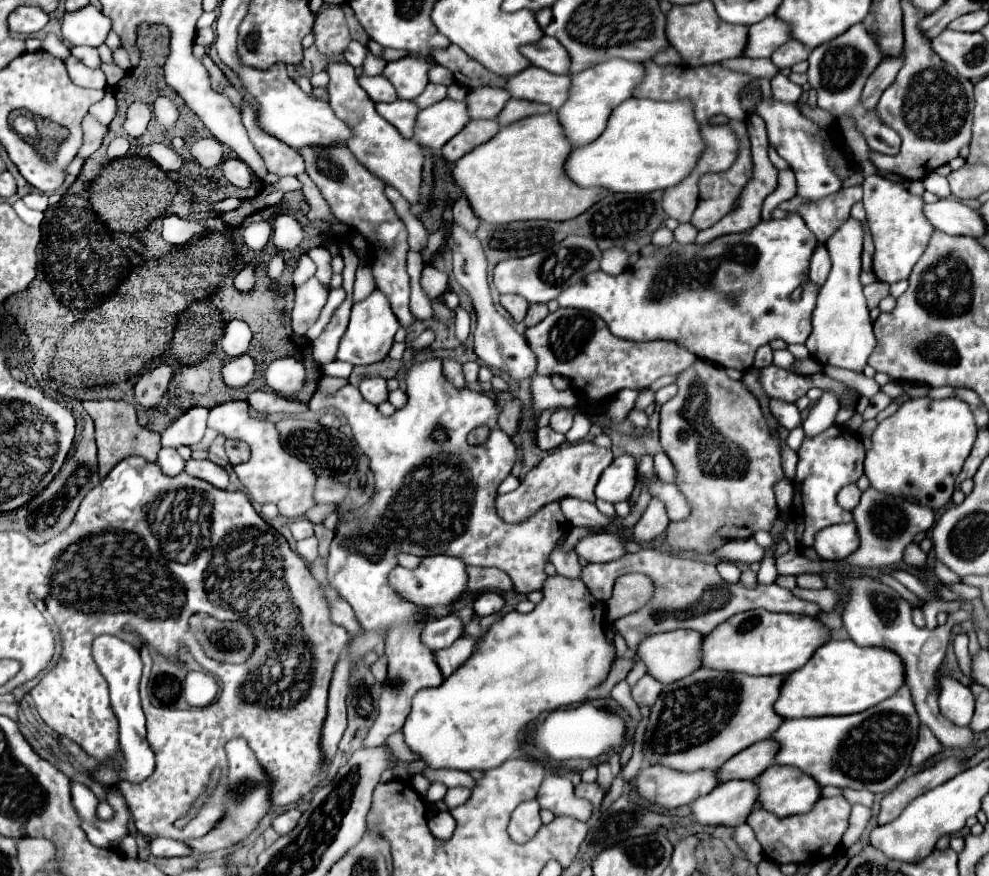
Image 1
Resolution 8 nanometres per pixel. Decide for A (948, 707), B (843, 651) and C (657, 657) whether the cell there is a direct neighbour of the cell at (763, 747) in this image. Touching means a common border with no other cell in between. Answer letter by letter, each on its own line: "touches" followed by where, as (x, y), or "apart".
A: apart
B: apart
C: apart

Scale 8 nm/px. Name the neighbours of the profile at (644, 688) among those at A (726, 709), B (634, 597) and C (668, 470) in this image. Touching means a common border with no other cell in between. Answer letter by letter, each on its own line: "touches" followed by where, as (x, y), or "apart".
A: touches (659, 695)
B: apart
C: apart

